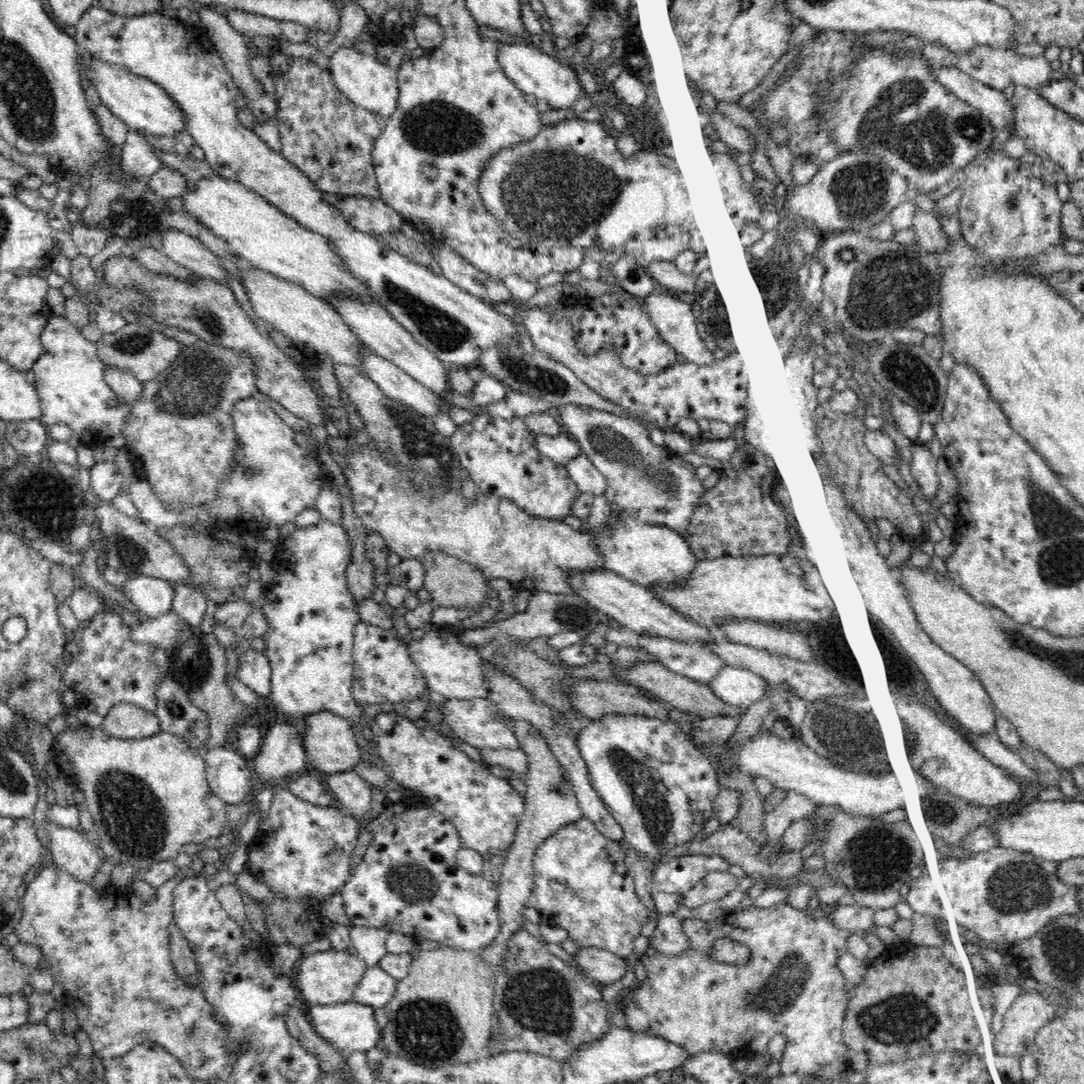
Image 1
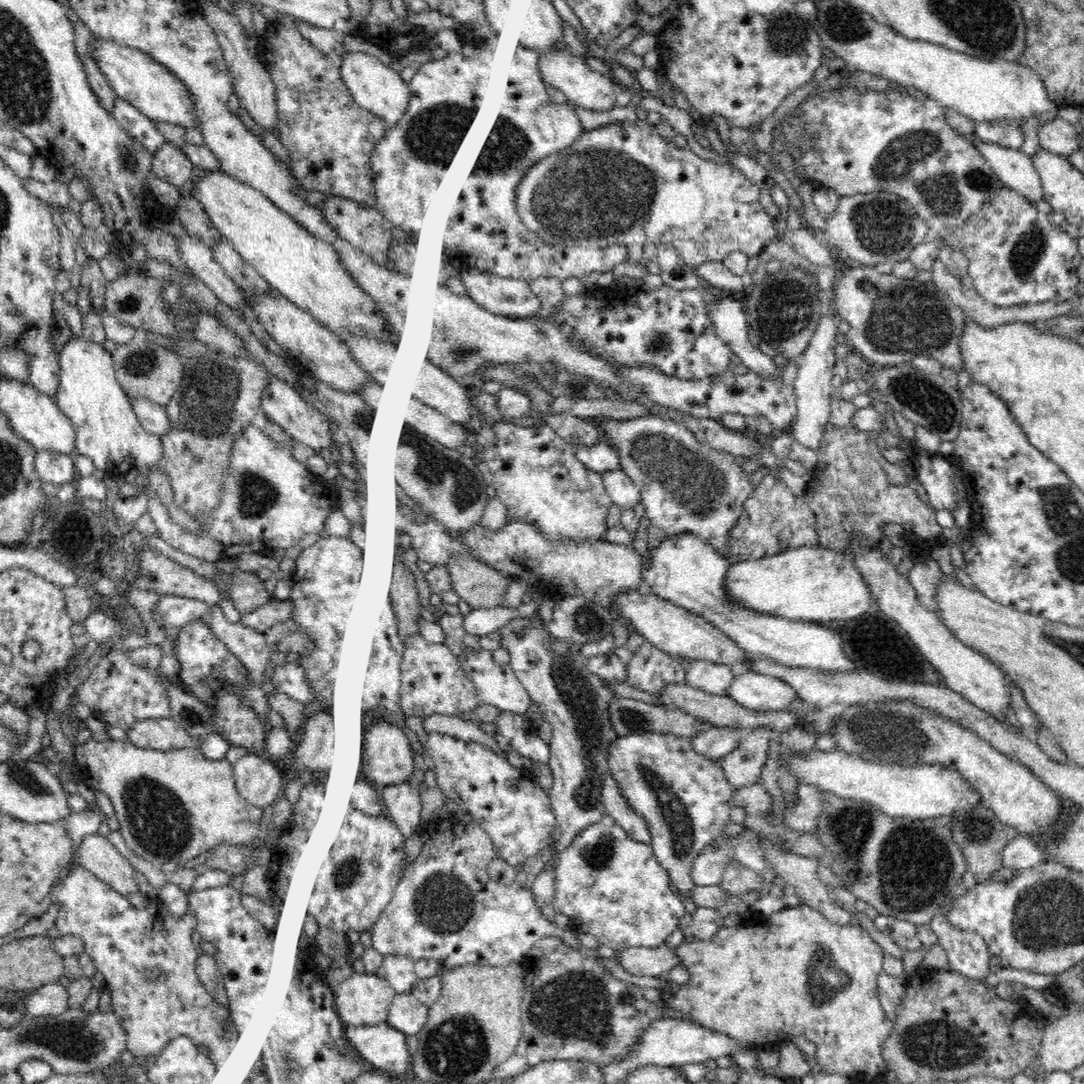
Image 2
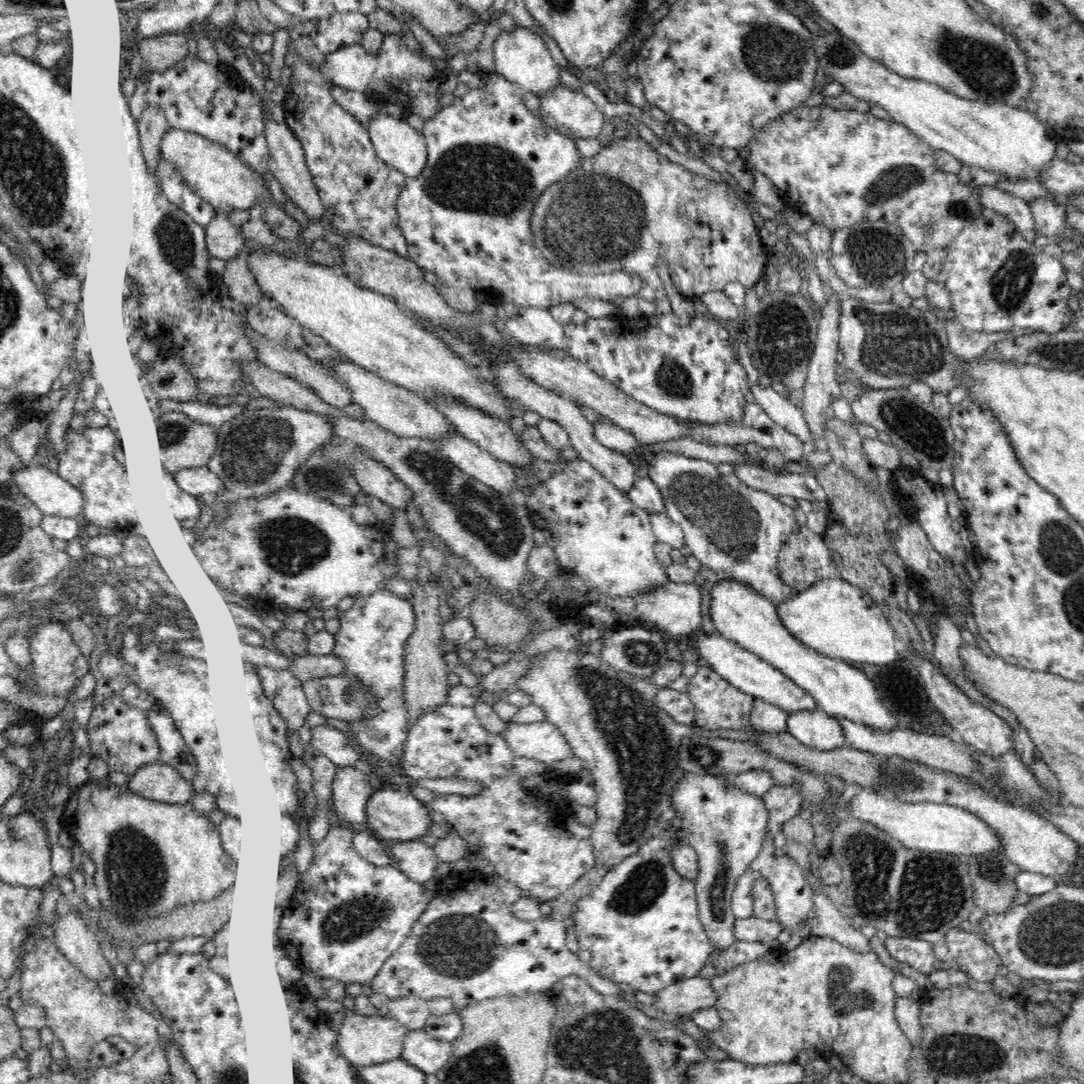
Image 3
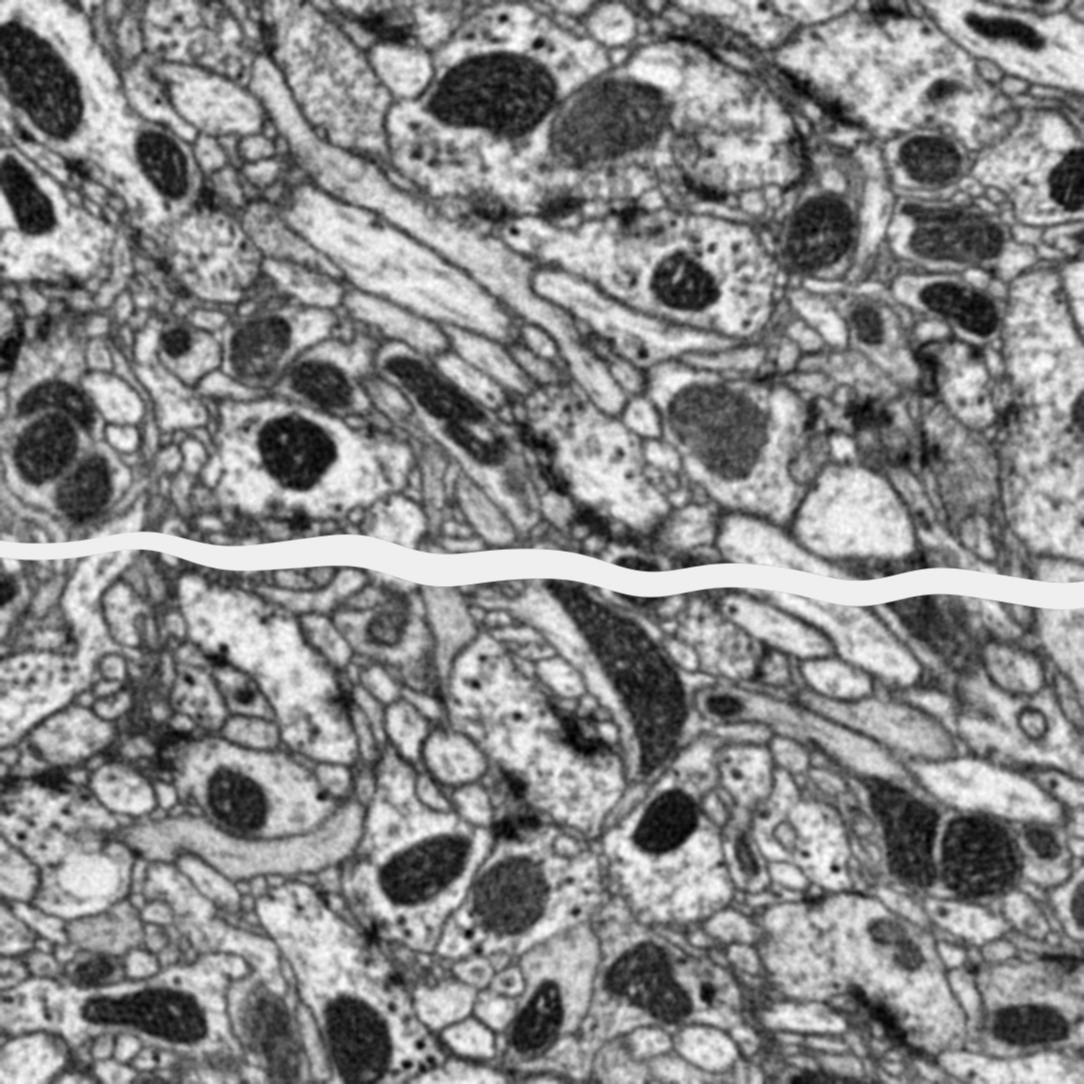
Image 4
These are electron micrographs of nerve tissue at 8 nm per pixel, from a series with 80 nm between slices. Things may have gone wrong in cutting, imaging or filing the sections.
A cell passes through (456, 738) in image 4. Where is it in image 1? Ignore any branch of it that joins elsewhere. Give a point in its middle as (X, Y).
(332, 748)

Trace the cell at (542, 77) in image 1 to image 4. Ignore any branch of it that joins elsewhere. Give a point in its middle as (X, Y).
(612, 23)

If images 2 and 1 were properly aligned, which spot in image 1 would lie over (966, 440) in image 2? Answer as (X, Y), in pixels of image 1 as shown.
(952, 424)

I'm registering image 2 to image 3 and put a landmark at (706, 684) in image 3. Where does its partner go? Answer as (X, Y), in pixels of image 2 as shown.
(646, 652)

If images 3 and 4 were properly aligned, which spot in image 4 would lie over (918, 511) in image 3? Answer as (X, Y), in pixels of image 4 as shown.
(948, 380)

